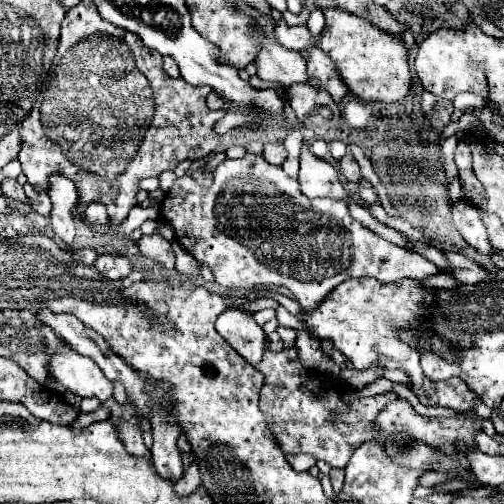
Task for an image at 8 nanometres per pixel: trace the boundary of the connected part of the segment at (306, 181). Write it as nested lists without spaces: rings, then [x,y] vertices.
[[[308,143],[302,147],[300,155],[300,189],[306,197],[330,197],[330,199],[348,199],[338,171],[324,159],[314,157],[308,151]]]

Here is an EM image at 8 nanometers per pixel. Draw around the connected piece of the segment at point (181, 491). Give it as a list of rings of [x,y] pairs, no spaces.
[[[194,455],[190,457],[190,465],[186,469],[186,473],[182,475],[182,479],[174,485],[174,493],[178,493],[178,497],[186,497],[186,493],[194,493],[194,489],[200,487],[200,475],[198,475],[198,467],[194,463]]]

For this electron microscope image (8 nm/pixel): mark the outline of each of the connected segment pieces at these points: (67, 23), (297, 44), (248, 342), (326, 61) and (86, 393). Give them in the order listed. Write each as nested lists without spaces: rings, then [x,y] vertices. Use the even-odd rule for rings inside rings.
[[[80,1],[62,21],[60,45],[46,87],[20,125],[22,151],[18,161],[22,163],[22,173],[38,191],[48,189],[50,175],[60,173],[70,177],[78,187],[80,215],[90,201],[100,201],[112,219],[122,221],[130,207],[136,205],[138,181],[142,177],[156,177],[162,171],[172,171],[178,161],[204,159],[216,151],[218,135],[214,133],[214,123],[226,113],[206,107],[206,95],[210,91],[208,85],[196,87],[184,79],[172,79],[162,69],[160,53],[146,49],[138,35],[102,19],[92,1]],[[78,105],[82,105],[86,117],[94,113],[90,121],[98,121],[98,125],[102,121],[122,121],[126,129],[118,137],[106,129],[110,145],[94,141],[94,145],[86,145],[86,157],[66,157],[58,149],[58,137],[54,137],[54,121],[50,117],[58,109],[78,113]]]
[[[280,19],[274,27],[274,37],[278,39],[278,43],[286,49],[294,49],[294,51],[302,51],[308,41],[310,41],[310,33],[306,27],[288,27],[288,23],[284,19]]]
[[[226,309],[216,319],[216,331],[248,363],[256,365],[262,359],[266,335],[248,313],[238,309]]]
[[[318,47],[312,49],[308,59],[308,73],[310,73],[310,85],[318,91],[328,91],[336,103],[342,101],[342,97],[348,93],[346,85],[342,83],[340,75],[336,73],[336,67],[330,57],[326,57]]]
[[[64,341],[48,359],[48,375],[80,397],[98,397],[100,401],[112,397],[112,383],[104,377],[102,369]]]

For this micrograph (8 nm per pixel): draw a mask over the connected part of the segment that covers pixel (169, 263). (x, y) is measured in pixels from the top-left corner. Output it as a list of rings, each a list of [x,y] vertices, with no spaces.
[[[154,231],[150,235],[142,235],[142,239],[138,241],[138,249],[146,257],[154,257],[156,261],[160,261],[162,265],[166,265],[168,269],[174,267],[174,253],[172,253],[170,241],[164,239],[158,231]]]

